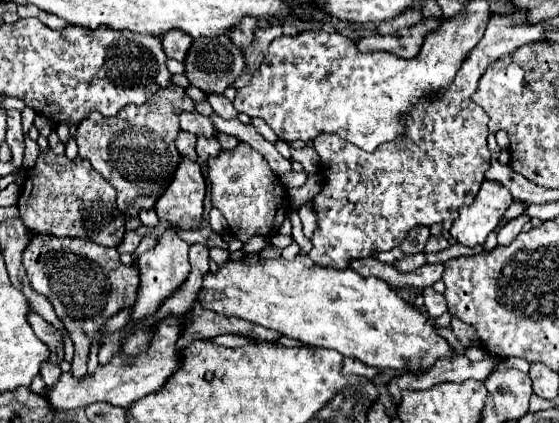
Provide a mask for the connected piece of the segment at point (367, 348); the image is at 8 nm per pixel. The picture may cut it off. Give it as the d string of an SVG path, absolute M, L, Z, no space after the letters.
M296 256L294 260L264 260L262 264L244 264L240 260L226 262L216 274L206 274L200 290L200 304L216 314L236 316L252 324L276 330L288 338L294 338L306 346L332 348L342 356L352 356L374 368L394 368L412 374L422 374L426 368L432 368L434 362L442 356L456 356L454 348L438 336L430 320L416 310L410 302L396 294L384 280L374 276L362 278L354 270L334 270L314 264L308 256Z

